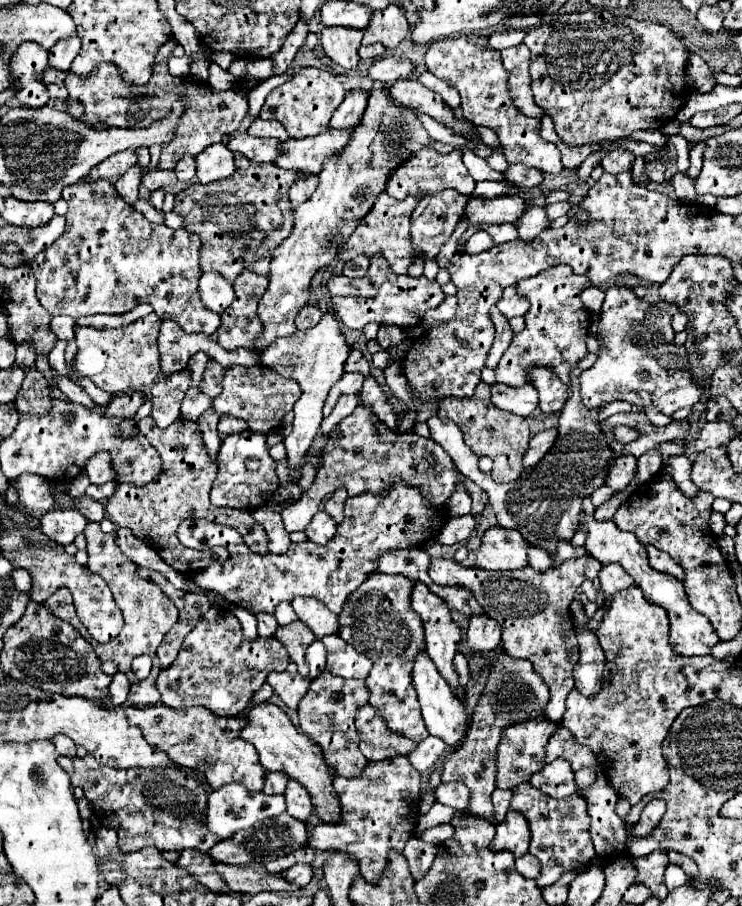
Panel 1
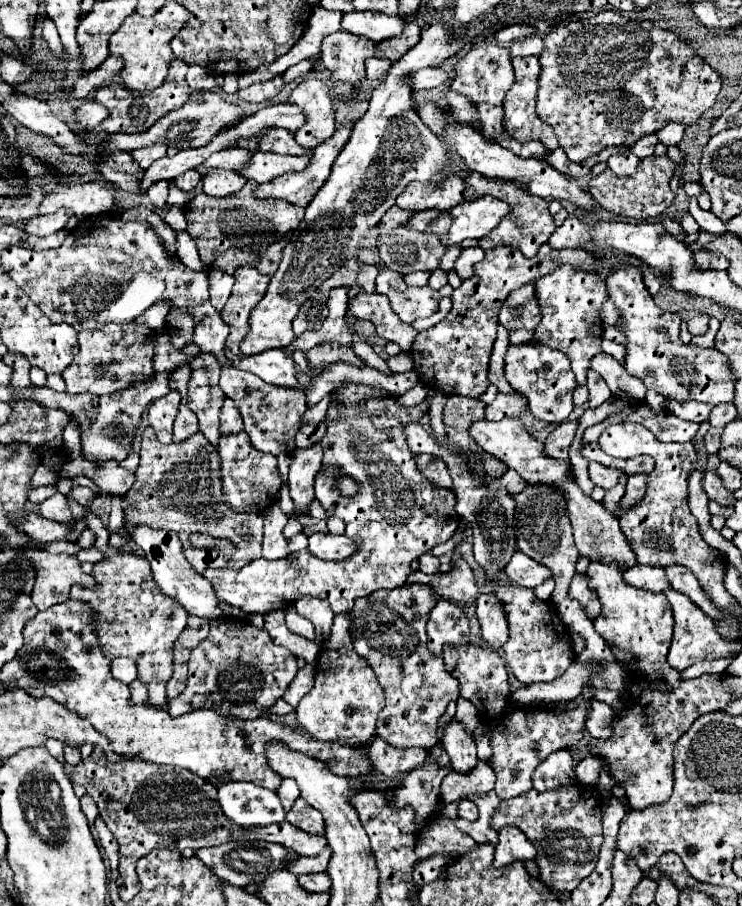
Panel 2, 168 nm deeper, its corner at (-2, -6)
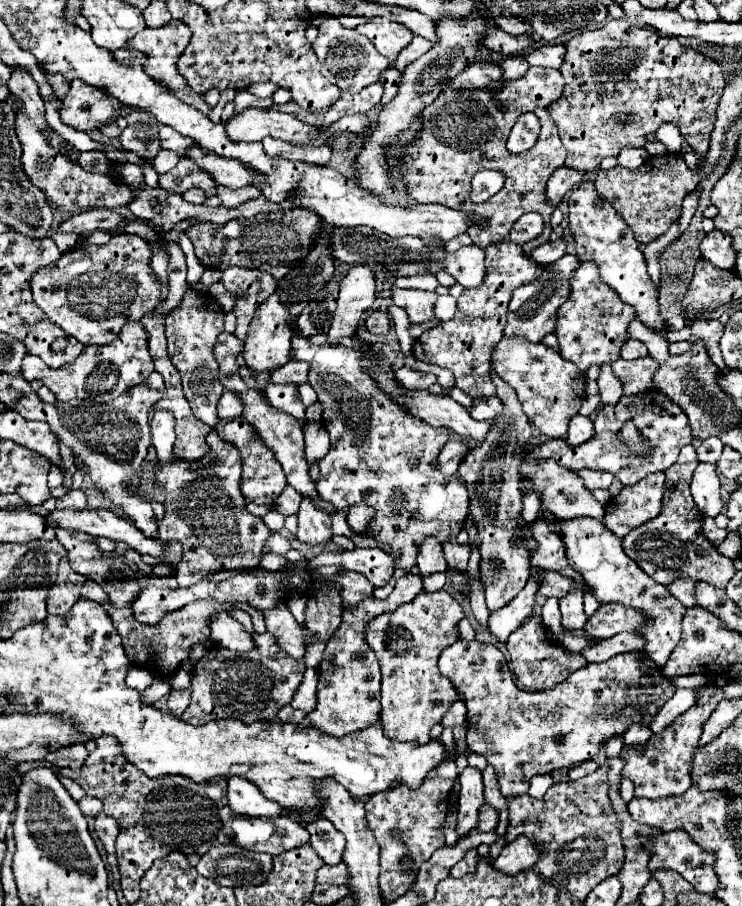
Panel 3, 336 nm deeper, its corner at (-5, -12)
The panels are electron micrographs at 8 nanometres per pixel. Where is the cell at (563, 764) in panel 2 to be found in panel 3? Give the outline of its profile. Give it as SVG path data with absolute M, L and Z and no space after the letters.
M552 774L534 776L534 778L530 780L530 790L528 790L528 794L530 794L532 798L542 798L542 796L546 794L546 790L548 790L552 784L554 784Z

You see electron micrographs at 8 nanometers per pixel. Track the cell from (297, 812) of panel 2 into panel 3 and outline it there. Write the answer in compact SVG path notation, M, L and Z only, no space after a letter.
M320 818L312 824L306 824L306 830L310 832L310 844L316 850L316 854L326 864L340 864L342 852L344 852L344 834L334 828L332 822Z

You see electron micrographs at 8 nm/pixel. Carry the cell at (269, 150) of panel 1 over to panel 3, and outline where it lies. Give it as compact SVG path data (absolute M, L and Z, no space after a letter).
M180 160L176 168L172 168L170 172L166 172L164 176L160 176L160 186L168 192L176 192L176 194L184 194L188 188L214 188L214 180L210 178L208 172L200 170L192 160Z

